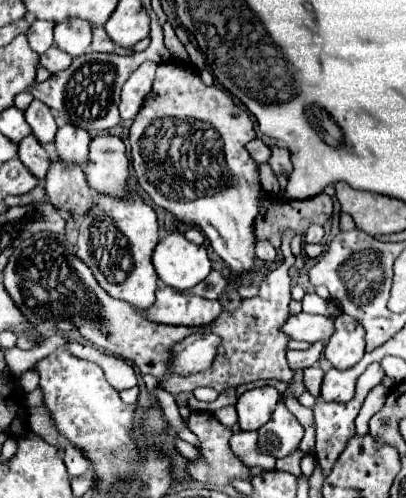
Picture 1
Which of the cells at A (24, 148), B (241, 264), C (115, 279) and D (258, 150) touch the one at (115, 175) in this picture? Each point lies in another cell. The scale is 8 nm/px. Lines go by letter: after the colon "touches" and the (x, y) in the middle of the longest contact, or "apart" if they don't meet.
A: apart
B: touches (128, 155)
C: touches (110, 196)
D: apart

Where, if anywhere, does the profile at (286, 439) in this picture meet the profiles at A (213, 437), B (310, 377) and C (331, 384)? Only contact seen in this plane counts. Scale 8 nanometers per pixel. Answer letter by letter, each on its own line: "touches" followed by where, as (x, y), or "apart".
A: apart
B: apart
C: apart

